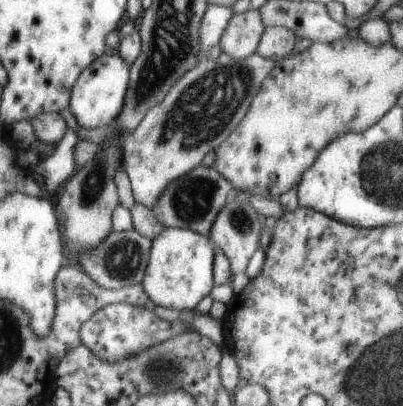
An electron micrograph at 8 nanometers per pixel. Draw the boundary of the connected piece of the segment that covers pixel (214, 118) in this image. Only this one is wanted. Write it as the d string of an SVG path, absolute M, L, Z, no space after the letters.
M223 52L218 60L204 58L174 84L161 104L154 106L146 114L145 120L134 130L134 134L122 134L120 142L126 142L126 147L123 149L124 160L120 168L124 169L130 179L135 202L153 209L170 184L192 172L208 152L217 149L232 134L234 127L242 122L262 82L274 70L276 64L278 62L263 58L257 53L245 60L233 60Z

